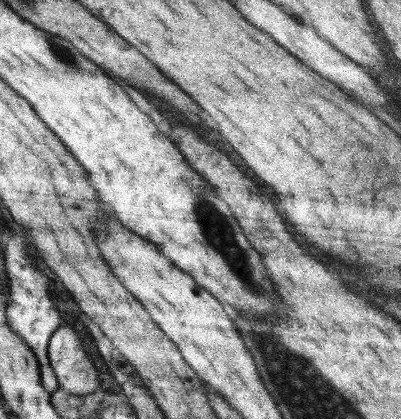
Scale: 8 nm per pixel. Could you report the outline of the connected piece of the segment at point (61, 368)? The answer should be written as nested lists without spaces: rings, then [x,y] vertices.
[[[62,323],[51,335],[48,357],[59,388],[64,391],[81,396],[100,388],[100,377],[90,353],[70,325]]]

